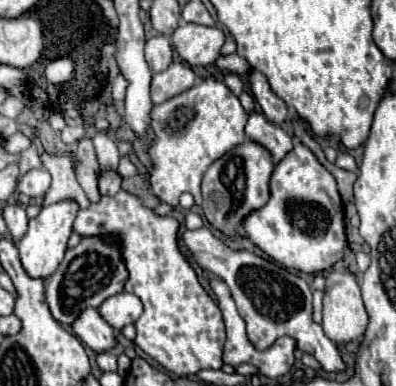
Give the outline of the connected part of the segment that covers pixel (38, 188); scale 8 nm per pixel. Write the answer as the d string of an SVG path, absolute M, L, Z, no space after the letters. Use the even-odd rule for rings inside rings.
M38 168L38 170L30 170L28 174L22 176L22 180L18 182L18 190L22 194L28 194L32 198L36 196L44 196L46 190L50 188L50 172L46 168Z

